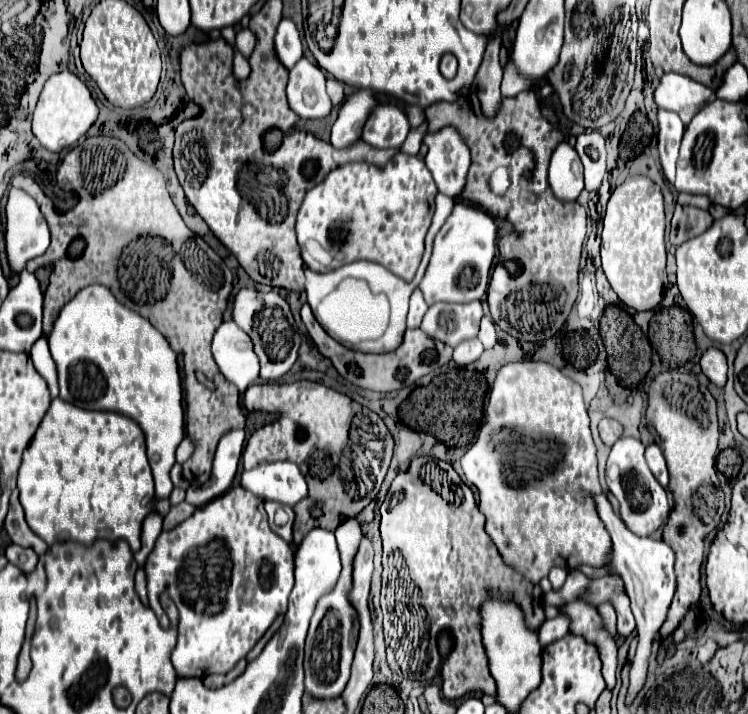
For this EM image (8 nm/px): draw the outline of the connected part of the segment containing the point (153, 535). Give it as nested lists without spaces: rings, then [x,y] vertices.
[[[152,511],[142,522],[142,548],[134,554],[134,560],[138,562],[138,566],[144,566],[160,532],[162,532],[162,516],[156,511]]]

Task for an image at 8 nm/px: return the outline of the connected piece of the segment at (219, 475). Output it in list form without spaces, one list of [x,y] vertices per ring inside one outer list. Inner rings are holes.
[[[230,430],[220,438],[213,459],[210,480],[201,486],[191,485],[186,492],[186,502],[192,506],[204,506],[216,496],[224,494],[238,470],[240,454],[244,446],[244,430]]]

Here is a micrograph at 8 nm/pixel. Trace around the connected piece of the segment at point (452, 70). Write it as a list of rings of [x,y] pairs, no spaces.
[[[447,53],[441,59],[439,68],[445,78],[452,79],[457,73],[458,61],[453,54]]]

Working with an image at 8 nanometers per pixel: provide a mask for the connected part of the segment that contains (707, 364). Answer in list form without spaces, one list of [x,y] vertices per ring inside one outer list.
[[[708,348],[700,358],[702,374],[708,376],[710,382],[714,382],[718,388],[724,388],[726,384],[726,356],[718,348]]]

